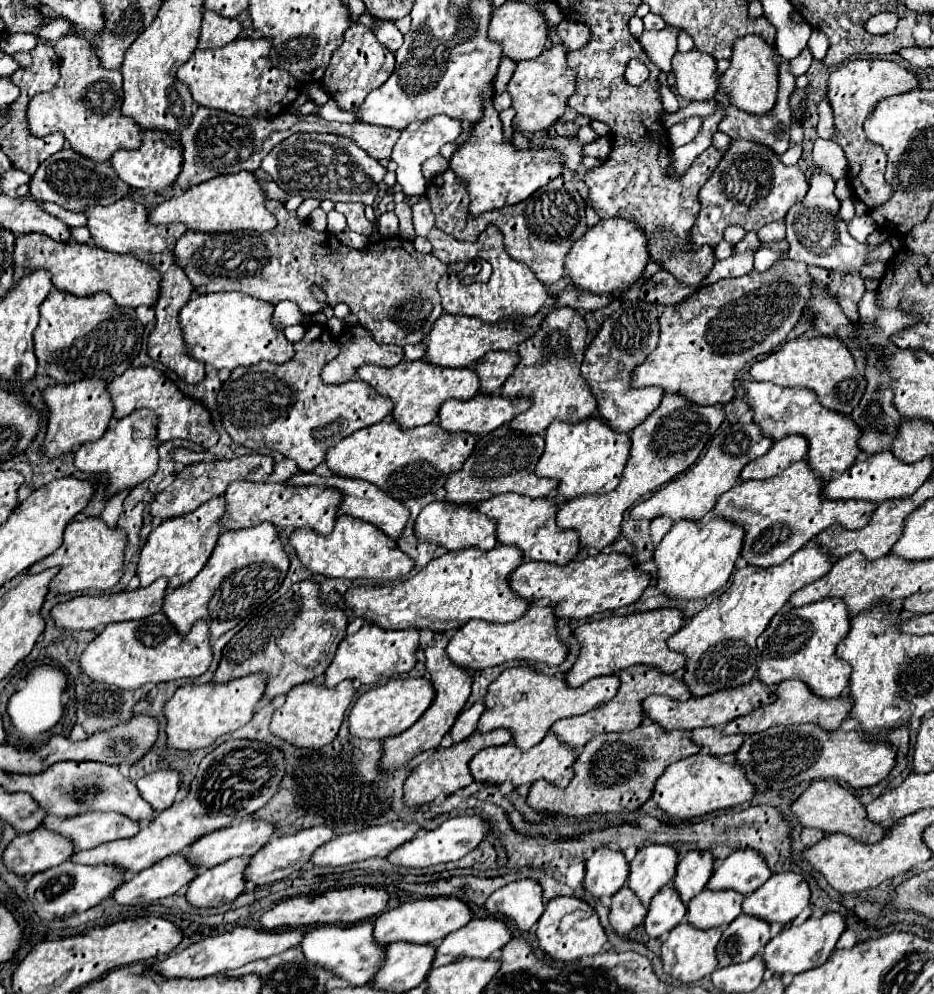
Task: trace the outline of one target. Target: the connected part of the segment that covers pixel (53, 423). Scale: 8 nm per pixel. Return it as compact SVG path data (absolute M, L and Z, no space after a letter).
M97 377L81 379L67 385L63 383L51 385L43 391L43 397L49 407L49 423L47 423L47 435L43 441L43 451L49 459L59 457L67 451L75 451L79 445L87 441L97 441L105 433L113 417L113 403L107 391L107 383Z

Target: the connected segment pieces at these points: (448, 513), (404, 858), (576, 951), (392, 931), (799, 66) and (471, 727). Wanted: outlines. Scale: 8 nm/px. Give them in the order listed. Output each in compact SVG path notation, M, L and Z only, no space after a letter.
M433 501L429 503L415 521L415 535L421 541L441 545L449 551L465 549L465 547L479 547L481 551L489 551L497 545L495 525L483 513L477 513L475 505L453 505L447 501Z
M463 815L463 817L453 817L441 823L437 829L423 831L419 833L413 841L397 847L387 859L393 865L405 865L405 867L429 867L437 863L449 863L465 857L469 851L473 851L489 833L491 823L487 819L481 819L477 815Z
M571 895L555 897L547 903L545 913L537 923L535 935L539 939L541 949L559 961L575 961L583 955L597 955L601 947L607 943L607 933L599 923L597 911L589 903Z
M433 897L433 899L419 899L399 905L397 909L383 911L375 921L375 939L383 945L393 941L409 941L409 943L423 943L435 945L461 927L465 927L473 919L471 907L455 897Z
M806 47L798 57L790 61L790 69L792 74L795 77L798 77L802 74L807 73L812 61L813 57L808 47Z
M477 701L473 707L465 709L465 711L457 717L455 725L451 727L451 737L453 737L455 743L467 739L467 737L477 729L477 721L479 721L479 717L481 717L483 711L485 711L485 703L483 703L483 701Z

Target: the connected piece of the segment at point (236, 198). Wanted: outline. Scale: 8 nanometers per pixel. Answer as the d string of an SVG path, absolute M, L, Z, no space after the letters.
M241 171L237 175L221 175L201 185L187 189L185 193L163 201L149 213L153 225L159 223L185 223L193 231L271 231L277 225L277 219L265 207L265 191L261 189L257 175L251 171Z

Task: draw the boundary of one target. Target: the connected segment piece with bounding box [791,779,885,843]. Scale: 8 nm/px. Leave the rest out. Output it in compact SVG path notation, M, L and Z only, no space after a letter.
M833 779L811 783L801 793L801 797L791 805L791 811L805 827L817 827L825 833L845 833L845 835L851 835L853 839L857 837L857 841L863 841L863 843L877 843L885 837L885 827L881 823L867 819L865 805L859 801L859 797L847 791L845 787L841 787Z

